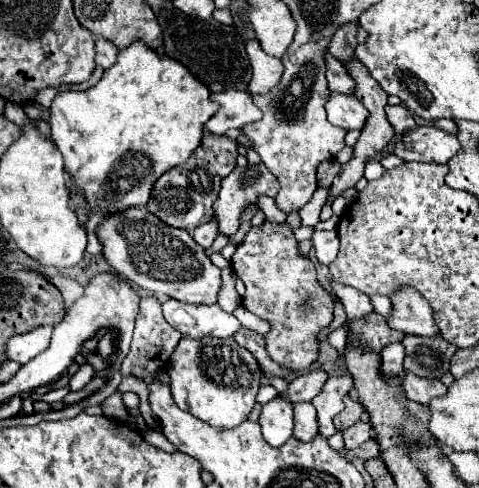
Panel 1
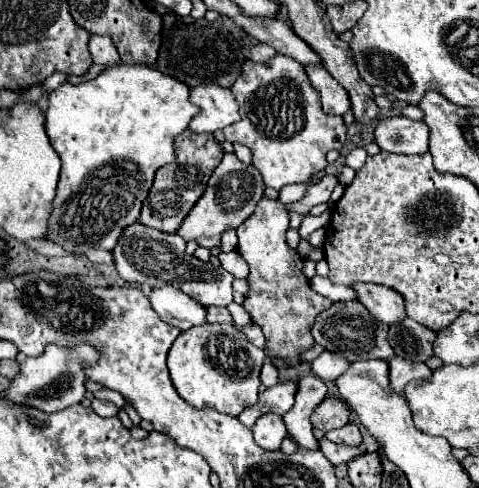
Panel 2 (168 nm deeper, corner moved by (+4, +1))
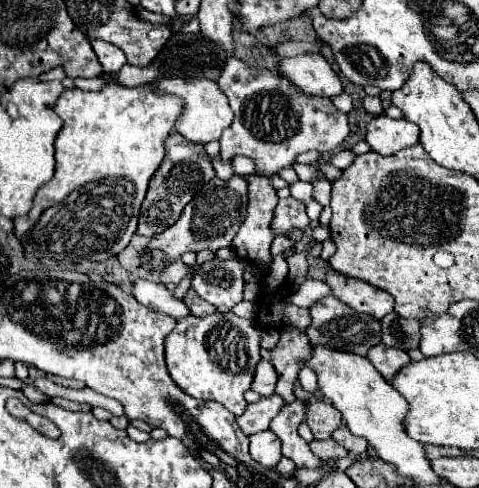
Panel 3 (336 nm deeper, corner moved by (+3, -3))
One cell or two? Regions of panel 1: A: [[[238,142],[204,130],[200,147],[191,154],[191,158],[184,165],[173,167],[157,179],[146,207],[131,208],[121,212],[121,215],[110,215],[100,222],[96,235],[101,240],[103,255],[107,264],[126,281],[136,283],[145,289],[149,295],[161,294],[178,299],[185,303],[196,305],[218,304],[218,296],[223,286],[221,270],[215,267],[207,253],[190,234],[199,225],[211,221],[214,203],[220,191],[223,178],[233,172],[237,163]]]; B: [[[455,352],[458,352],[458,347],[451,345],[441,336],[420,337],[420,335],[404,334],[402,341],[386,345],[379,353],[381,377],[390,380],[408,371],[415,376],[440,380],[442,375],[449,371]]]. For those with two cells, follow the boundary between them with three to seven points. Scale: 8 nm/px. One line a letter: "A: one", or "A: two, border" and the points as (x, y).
A: two, border (146, 207), (166, 224), (182, 228), (189, 234)
B: two, border (399, 342), (404, 348), (404, 370)

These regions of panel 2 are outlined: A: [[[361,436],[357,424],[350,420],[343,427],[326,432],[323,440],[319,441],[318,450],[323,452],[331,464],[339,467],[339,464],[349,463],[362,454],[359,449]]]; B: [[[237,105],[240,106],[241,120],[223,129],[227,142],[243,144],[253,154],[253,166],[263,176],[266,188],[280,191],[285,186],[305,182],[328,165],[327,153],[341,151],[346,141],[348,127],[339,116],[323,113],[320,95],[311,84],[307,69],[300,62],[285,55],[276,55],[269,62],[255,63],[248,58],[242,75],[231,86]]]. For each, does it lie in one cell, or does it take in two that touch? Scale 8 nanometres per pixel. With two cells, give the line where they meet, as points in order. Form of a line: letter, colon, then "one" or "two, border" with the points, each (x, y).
A: two, border (323, 437), (337, 443), (346, 443), (358, 447)
B: one

